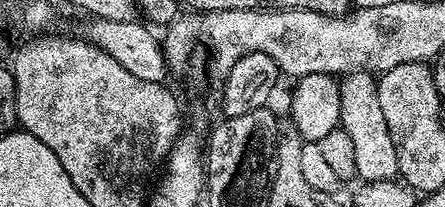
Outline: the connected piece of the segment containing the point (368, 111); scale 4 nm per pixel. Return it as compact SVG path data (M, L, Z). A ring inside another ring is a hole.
M355 71L344 74L339 84L341 93L341 117L339 127L353 140L353 157L357 160L357 176L362 182L385 182L394 180L399 175L397 149L393 145L393 137L389 137L389 125L385 125L385 116L381 110L379 96L379 80L370 71Z

